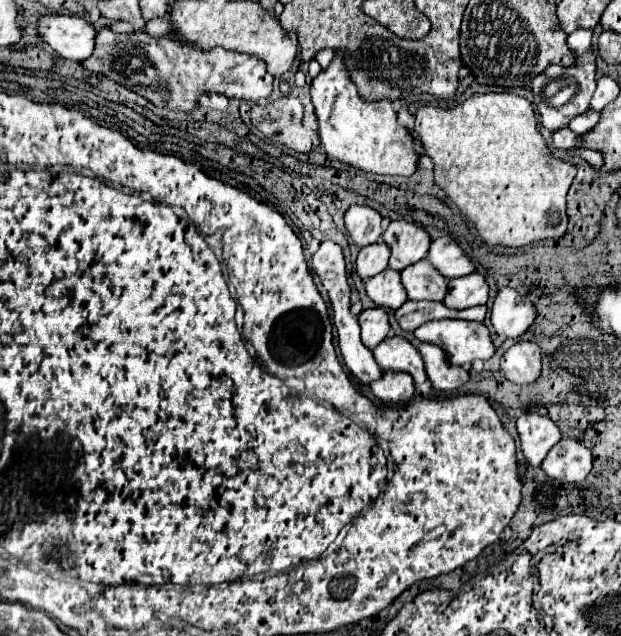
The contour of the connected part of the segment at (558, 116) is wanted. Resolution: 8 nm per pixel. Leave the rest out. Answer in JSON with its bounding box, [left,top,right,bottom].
[531,28,595,132]

